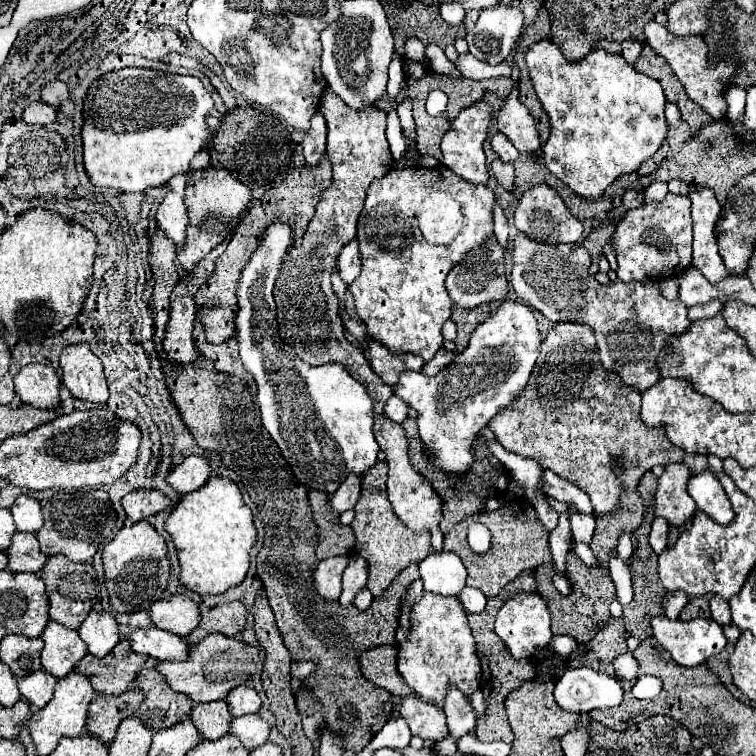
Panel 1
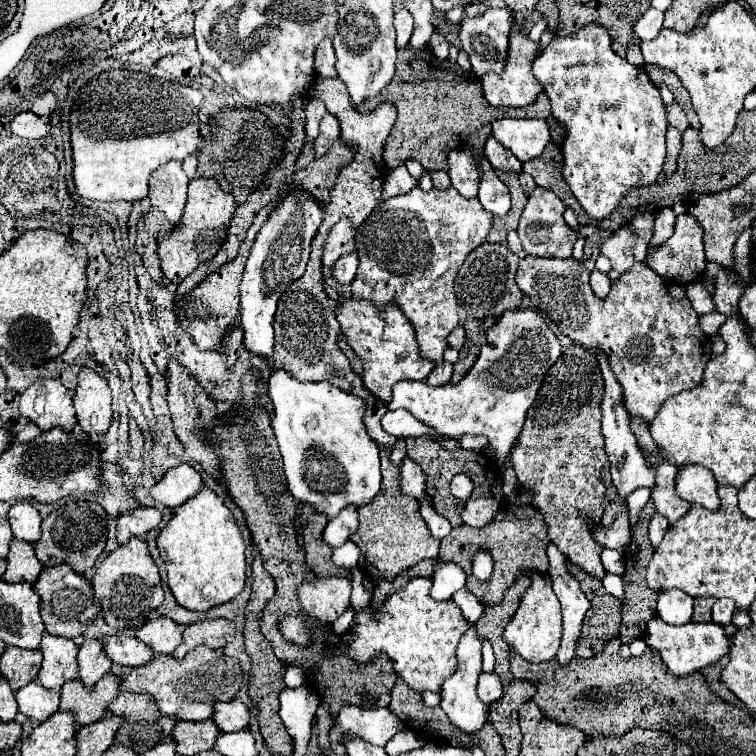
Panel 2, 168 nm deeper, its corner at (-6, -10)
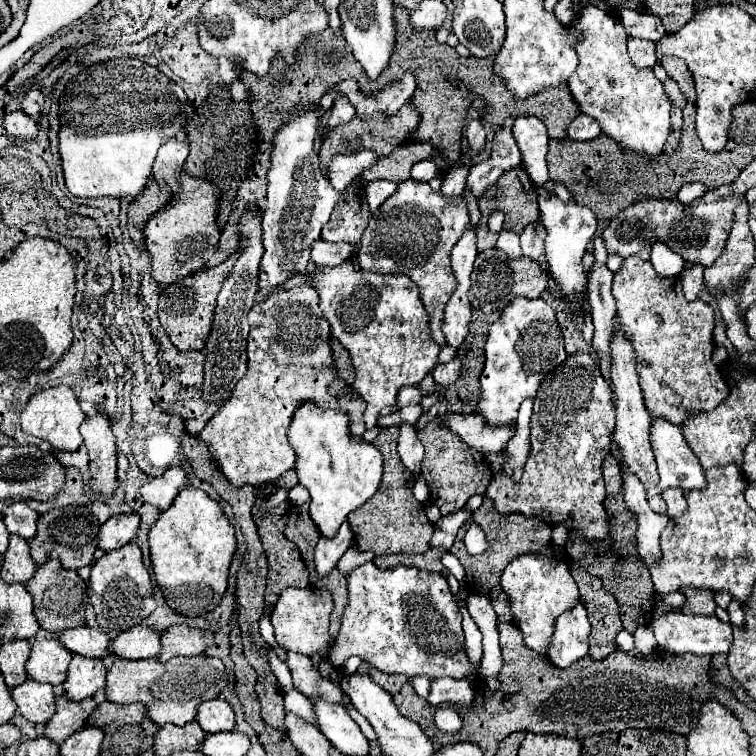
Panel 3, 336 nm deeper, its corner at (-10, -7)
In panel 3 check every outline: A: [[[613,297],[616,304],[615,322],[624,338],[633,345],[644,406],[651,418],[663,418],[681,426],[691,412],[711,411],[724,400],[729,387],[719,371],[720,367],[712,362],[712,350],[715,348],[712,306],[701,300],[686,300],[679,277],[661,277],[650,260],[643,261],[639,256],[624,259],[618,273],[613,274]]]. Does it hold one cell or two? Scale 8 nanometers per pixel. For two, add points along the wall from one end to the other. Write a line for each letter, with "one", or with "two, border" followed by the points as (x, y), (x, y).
A: one

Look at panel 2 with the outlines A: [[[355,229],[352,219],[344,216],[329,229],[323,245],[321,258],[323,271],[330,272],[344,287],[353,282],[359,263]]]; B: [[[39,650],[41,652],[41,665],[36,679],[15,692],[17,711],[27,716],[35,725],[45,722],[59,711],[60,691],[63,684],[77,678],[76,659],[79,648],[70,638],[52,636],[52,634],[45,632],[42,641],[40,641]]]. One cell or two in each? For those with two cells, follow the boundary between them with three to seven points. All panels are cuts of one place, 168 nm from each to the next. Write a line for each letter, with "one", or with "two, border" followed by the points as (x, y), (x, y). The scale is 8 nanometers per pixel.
A: two, border (355, 252), (340, 255), (329, 266), (330, 271)
B: two, border (36, 678), (44, 687), (59, 691)

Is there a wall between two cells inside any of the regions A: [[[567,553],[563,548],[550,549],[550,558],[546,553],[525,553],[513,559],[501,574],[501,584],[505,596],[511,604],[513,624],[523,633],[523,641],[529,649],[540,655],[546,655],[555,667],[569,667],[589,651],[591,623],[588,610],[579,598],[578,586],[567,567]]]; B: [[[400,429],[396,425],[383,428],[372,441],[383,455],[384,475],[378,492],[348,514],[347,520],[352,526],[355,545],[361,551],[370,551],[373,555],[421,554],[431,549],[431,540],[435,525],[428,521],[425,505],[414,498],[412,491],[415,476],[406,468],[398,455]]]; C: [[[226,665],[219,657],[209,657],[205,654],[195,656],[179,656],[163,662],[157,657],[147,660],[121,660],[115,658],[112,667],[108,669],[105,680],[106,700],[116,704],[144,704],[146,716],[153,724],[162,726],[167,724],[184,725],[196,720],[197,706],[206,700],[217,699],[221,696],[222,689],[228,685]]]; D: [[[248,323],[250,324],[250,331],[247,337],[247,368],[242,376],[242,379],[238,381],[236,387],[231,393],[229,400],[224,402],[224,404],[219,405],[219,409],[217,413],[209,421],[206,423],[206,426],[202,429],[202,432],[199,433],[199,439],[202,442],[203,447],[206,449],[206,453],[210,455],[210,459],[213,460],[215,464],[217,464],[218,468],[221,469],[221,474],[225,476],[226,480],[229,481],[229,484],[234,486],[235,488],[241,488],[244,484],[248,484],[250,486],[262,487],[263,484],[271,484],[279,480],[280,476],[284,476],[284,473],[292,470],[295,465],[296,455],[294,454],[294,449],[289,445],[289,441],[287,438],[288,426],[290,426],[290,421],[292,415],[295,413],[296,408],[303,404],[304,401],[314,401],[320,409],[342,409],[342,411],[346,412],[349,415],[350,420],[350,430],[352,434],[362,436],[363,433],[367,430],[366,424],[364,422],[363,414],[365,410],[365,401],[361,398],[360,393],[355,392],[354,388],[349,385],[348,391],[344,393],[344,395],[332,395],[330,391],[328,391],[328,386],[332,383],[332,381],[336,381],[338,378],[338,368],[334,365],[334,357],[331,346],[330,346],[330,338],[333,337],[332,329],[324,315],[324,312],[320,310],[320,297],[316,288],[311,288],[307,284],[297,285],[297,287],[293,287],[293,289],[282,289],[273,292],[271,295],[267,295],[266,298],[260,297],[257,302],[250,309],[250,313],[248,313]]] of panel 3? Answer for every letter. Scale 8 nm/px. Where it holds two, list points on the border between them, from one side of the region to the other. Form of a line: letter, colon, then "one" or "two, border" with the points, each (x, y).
A: two, border (579, 598), (555, 620), (554, 632), (546, 654)
B: one
C: one
D: one

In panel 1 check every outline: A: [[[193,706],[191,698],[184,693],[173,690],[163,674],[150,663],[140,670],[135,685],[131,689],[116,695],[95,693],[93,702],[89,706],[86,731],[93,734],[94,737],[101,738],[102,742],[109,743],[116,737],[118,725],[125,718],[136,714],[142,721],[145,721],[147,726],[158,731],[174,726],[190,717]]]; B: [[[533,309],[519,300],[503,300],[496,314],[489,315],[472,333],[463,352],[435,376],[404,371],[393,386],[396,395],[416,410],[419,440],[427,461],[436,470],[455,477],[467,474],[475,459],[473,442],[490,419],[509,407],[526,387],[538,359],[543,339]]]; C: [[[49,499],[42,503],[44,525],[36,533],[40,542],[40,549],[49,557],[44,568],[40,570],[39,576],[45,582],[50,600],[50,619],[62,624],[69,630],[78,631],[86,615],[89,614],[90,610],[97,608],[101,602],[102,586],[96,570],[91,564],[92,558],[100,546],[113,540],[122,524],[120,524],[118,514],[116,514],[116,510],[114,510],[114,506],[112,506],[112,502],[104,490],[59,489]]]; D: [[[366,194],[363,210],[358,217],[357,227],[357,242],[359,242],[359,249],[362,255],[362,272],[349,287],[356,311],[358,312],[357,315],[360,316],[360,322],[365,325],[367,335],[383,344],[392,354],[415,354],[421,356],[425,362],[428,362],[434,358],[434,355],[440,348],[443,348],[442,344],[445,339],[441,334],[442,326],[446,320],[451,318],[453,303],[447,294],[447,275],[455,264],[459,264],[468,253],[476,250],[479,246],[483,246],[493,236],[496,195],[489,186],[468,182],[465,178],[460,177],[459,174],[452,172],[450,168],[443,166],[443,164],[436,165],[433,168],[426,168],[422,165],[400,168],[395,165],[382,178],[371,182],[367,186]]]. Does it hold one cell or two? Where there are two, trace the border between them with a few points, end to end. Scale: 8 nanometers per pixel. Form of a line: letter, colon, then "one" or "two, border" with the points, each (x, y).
A: two, border (134, 686), (144, 692), (143, 699), (136, 713)
B: one
C: two, border (49, 557), (51, 555), (63, 554), (70, 560), (90, 563)
D: one

